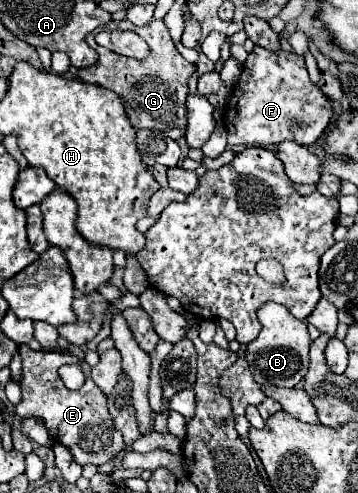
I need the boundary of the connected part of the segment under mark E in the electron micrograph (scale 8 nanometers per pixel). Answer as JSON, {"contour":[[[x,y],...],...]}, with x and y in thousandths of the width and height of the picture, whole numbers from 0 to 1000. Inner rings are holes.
{"contour":[[[61,698],[50,706],[61,722],[61,815],[45,819],[50,844],[95,844],[112,848],[145,884],[151,901],[173,901],[196,913],[201,929],[235,945],[263,941],[279,945],[307,933],[307,925],[346,913],[341,880],[318,868],[313,844],[296,824],[296,799],[263,779],[251,763],[251,742],[240,734],[223,734],[240,775],[223,791],[190,791],[162,759],[162,746],[179,738],[218,738],[218,726],[207,726],[190,714],[123,714],[123,710],[89,710],[78,698]]]}

